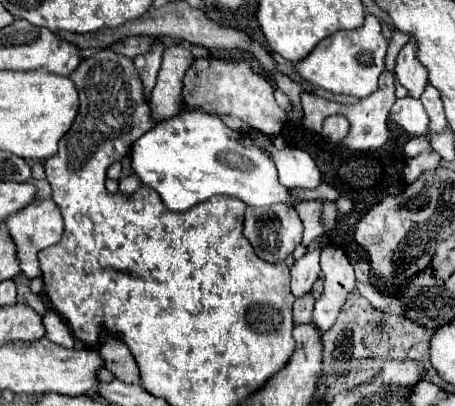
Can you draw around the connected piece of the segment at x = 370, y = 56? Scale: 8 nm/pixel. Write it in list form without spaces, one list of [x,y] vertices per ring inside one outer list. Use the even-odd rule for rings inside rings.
[[[365,16],[365,24],[357,30],[335,32],[325,38],[305,60],[293,64],[297,74],[315,86],[321,86],[333,94],[349,94],[365,98],[377,90],[379,74],[385,70],[387,38],[381,34],[381,24],[375,16]]]

